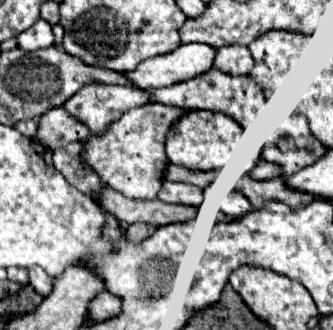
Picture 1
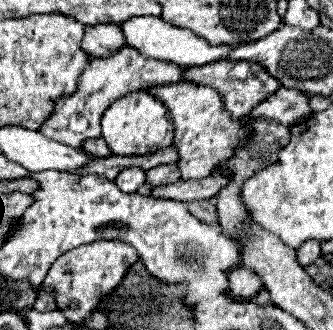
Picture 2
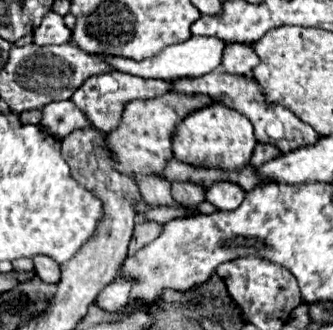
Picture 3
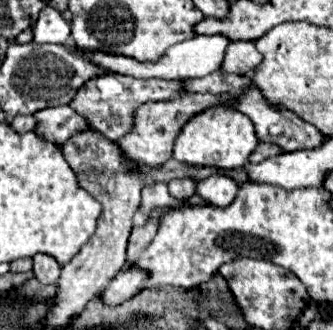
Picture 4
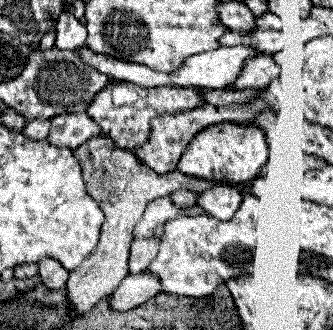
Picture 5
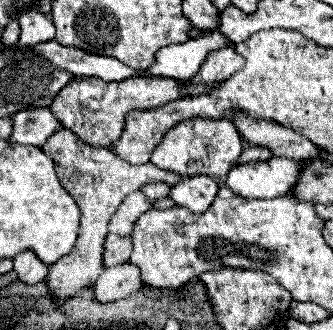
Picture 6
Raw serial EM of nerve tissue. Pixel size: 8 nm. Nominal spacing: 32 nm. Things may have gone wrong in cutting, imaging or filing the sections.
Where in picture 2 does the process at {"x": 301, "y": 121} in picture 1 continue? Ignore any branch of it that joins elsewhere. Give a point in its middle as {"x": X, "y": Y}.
{"x": 77, "y": 119}

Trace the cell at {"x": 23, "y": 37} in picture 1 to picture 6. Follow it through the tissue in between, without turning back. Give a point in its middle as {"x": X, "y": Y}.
{"x": 36, "y": 29}

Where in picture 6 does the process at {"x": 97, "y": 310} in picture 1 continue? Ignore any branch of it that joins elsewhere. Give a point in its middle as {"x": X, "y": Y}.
{"x": 115, "y": 283}

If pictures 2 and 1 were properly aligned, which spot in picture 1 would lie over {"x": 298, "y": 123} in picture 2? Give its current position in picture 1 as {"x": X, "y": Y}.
{"x": 46, "y": 147}

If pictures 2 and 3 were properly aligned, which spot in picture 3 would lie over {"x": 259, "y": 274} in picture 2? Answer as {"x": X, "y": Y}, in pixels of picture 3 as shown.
{"x": 96, "y": 292}

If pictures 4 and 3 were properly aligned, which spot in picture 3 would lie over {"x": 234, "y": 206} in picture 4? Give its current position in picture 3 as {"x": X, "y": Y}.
{"x": 239, "y": 210}

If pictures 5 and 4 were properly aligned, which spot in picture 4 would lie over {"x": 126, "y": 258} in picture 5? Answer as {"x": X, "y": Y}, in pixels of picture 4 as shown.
{"x": 122, "y": 249}

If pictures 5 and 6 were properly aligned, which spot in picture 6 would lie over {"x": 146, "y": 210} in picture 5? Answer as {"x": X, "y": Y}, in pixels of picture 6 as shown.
{"x": 122, "y": 204}

